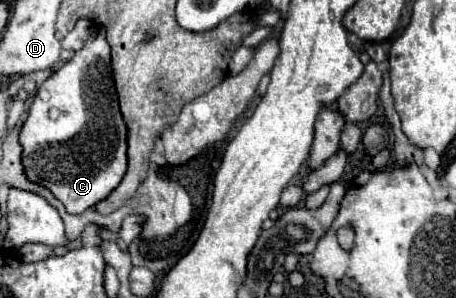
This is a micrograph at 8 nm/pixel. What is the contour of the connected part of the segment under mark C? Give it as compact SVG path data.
M98 28L98 30L86 40L84 48L78 50L72 60L64 62L62 68L58 68L58 70L38 88L38 92L36 92L36 96L34 96L34 102L32 102L32 106L30 106L30 110L28 110L28 118L26 118L26 122L22 124L22 130L20 130L20 146L22 146L22 166L24 166L26 178L28 178L30 182L34 182L34 184L42 184L44 188L48 188L48 190L64 204L64 208L66 208L68 214L82 214L84 210L94 208L100 200L104 200L104 198L122 182L122 178L124 178L124 174L126 174L126 166L128 166L128 162L126 162L126 124L124 124L122 114L120 114L120 108L118 108L118 98L116 98L114 80L112 80L112 68L110 68L110 46L108 46L108 42L106 42L106 36L104 36L104 30L102 30L102 28Z

